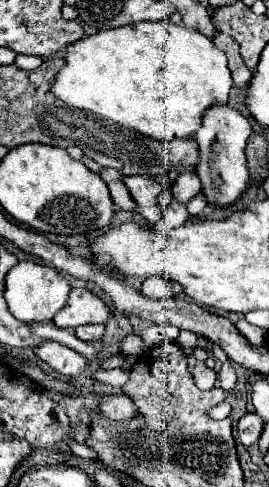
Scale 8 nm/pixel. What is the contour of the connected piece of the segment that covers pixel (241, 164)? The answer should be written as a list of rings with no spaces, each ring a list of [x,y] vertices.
[[[228,103],[226,105],[212,105],[204,117],[202,125],[196,131],[196,141],[200,147],[200,163],[196,167],[196,173],[202,181],[202,193],[208,199],[210,207],[220,207],[220,205],[232,205],[238,201],[246,189],[248,189],[248,165],[246,165],[246,141],[252,133],[252,127],[248,119],[232,109]]]

